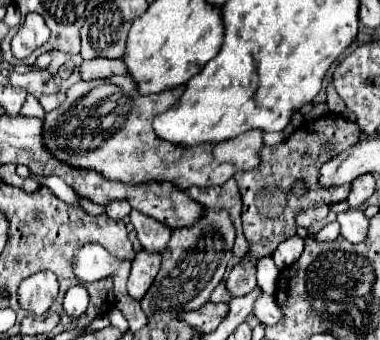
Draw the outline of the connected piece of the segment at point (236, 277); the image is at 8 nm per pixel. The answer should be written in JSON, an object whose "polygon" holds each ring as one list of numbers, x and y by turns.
{"polygon":[[252,259,248,263,236,265,230,271,226,279,226,289,232,291,232,297,242,297,256,287,256,263,258,259]]}

